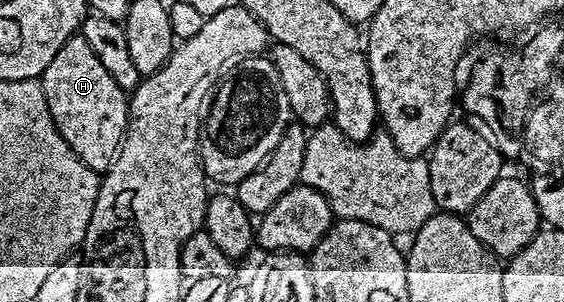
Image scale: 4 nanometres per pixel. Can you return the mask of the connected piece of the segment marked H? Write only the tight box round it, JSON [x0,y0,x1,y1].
[41,34,129,174]

